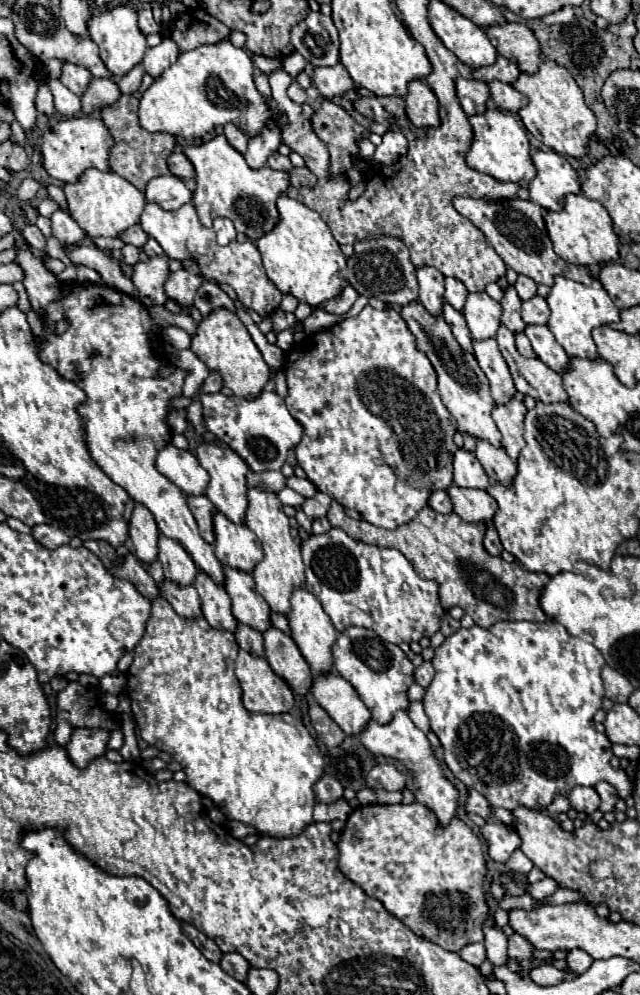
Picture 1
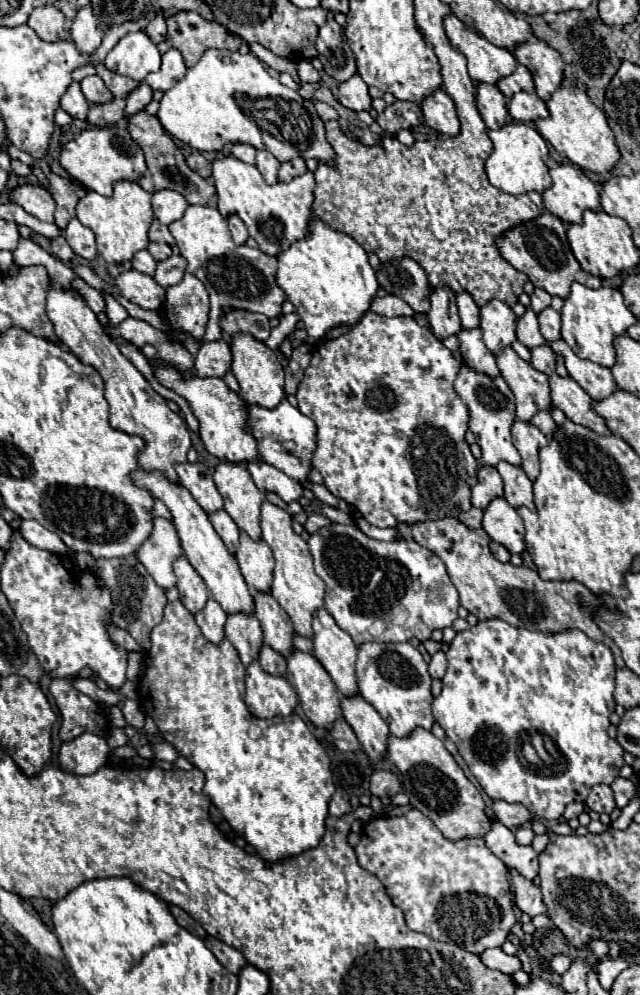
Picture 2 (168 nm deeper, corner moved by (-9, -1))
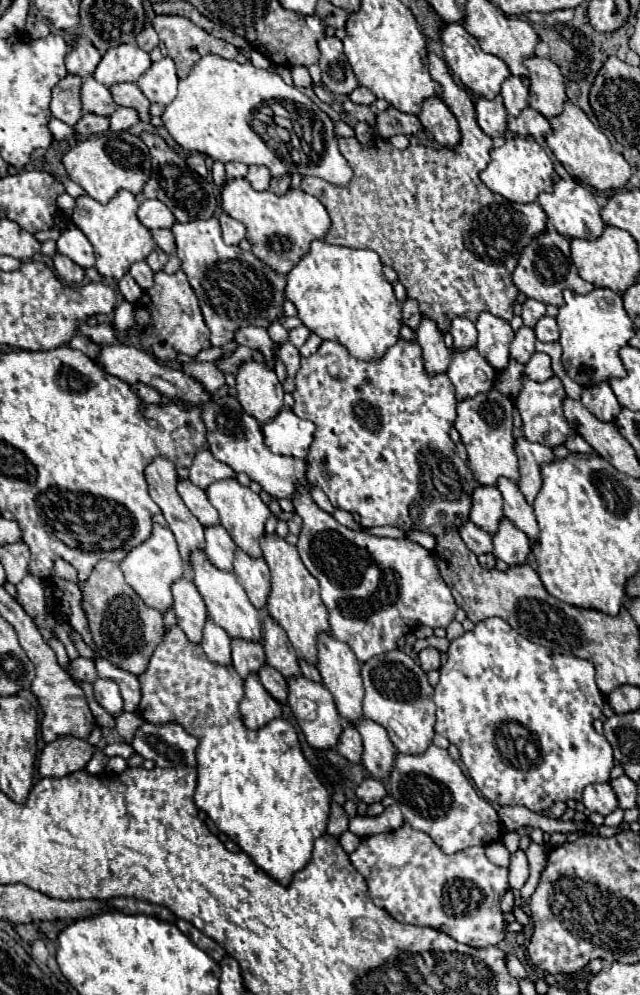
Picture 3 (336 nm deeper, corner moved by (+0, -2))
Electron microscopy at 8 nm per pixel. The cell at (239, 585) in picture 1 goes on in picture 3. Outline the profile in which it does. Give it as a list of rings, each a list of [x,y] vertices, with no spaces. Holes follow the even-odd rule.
[[[264,620],[264,650],[266,650],[266,664],[278,670],[284,678],[300,676],[298,656],[286,636],[286,632],[272,620]]]

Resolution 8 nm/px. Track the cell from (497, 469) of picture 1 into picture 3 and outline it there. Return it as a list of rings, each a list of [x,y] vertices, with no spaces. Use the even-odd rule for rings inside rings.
[[[500,478],[496,486],[504,496],[504,516],[530,538],[530,544],[534,544],[538,540],[536,516],[532,506],[524,500],[518,484],[508,478]]]

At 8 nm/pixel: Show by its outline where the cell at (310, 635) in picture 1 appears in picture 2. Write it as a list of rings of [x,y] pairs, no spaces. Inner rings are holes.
[[[317,609],[313,613],[313,655],[321,661],[343,695],[357,693],[357,647],[327,609]]]

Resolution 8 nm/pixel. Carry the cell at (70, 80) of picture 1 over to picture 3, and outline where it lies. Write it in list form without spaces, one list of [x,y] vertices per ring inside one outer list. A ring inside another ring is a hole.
[[[92,76],[82,84],[82,110],[98,116],[112,116],[118,104],[112,100],[112,94],[106,86],[98,84]]]

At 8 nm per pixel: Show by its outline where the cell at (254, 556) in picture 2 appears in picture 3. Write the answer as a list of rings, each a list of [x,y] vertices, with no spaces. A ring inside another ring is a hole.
[[[236,550],[234,574],[246,590],[250,602],[256,608],[264,608],[270,594],[270,570],[264,558],[250,558],[242,550]]]

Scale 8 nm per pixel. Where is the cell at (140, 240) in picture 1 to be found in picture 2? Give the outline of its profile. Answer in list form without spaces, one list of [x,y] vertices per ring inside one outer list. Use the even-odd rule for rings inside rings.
[[[157,219],[151,223],[149,227],[149,241],[155,241],[155,243],[167,243],[167,245],[173,245],[173,239],[169,235],[169,229],[165,225],[161,225]]]

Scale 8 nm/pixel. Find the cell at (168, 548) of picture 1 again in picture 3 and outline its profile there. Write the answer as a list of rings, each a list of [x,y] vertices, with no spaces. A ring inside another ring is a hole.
[[[186,578],[178,580],[172,586],[172,594],[174,594],[174,612],[178,618],[178,626],[184,630],[190,642],[200,644],[204,634],[202,630],[208,620],[208,612],[202,596],[198,594],[196,586]]]

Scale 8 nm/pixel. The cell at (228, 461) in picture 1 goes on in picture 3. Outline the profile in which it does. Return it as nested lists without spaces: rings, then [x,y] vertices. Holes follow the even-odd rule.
[[[228,478],[228,480],[220,480],[214,482],[208,490],[206,490],[210,504],[218,510],[220,514],[220,524],[228,530],[228,534],[232,536],[232,540],[236,542],[236,546],[246,552],[252,558],[260,558],[262,550],[260,550],[260,536],[264,536],[264,524],[266,520],[272,516],[270,508],[260,500],[258,494],[254,494],[250,488],[240,486],[236,482],[236,478]]]

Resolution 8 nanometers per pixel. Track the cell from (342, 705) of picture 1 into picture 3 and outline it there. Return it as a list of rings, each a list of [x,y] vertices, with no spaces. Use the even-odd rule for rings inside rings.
[[[362,718],[356,724],[356,728],[364,740],[362,764],[376,780],[388,778],[394,768],[394,756],[396,756],[396,748],[388,732],[380,724],[366,720],[366,718]]]

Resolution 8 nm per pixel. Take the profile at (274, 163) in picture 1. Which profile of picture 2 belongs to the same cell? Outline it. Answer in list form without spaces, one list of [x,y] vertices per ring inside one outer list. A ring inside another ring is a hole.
[[[295,157],[295,159],[291,159],[291,161],[281,163],[281,169],[279,169],[279,181],[289,181],[289,179],[293,179],[293,177],[297,177],[297,175],[303,175],[305,171],[307,171],[305,159]]]

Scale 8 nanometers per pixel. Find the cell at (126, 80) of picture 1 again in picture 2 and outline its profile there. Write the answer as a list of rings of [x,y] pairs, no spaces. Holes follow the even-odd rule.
[[[143,81],[139,83],[139,87],[135,87],[129,95],[127,95],[127,107],[125,107],[125,115],[133,115],[141,109],[145,109],[145,105],[151,101],[151,87]]]

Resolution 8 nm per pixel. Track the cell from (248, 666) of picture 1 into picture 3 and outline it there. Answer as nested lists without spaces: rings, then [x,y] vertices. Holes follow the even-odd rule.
[[[250,674],[244,682],[244,698],[240,702],[240,714],[242,722],[248,730],[264,728],[270,720],[278,718],[282,714],[280,702],[276,702],[260,684],[256,674]]]

